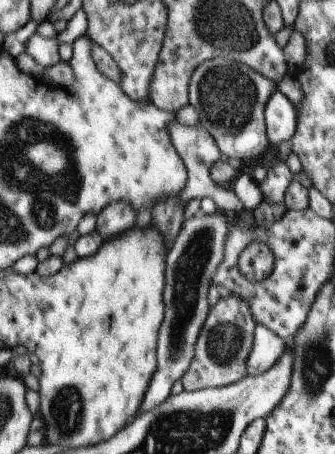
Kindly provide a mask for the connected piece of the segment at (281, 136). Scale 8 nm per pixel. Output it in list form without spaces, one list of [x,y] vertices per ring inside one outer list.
[[[278,89],[270,94],[265,103],[263,114],[269,143],[277,145],[280,141],[293,136],[297,126],[297,111]]]

